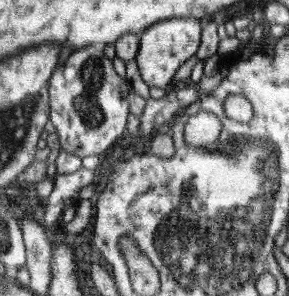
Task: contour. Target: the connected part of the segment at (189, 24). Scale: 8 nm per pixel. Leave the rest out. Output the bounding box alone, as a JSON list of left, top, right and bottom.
[136,17,200,89]

